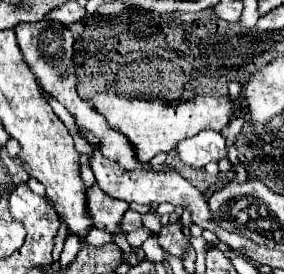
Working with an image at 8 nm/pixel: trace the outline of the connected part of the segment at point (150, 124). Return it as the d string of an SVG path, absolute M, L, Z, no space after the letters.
M100 93L94 97L92 105L106 117L106 121L122 131L130 143L134 143L138 157L148 163L156 153L172 151L182 139L198 135L202 129L222 131L230 123L236 103L230 97L216 97L216 95L202 95L186 103L162 103L158 99L134 99L134 97L120 97L114 93Z

